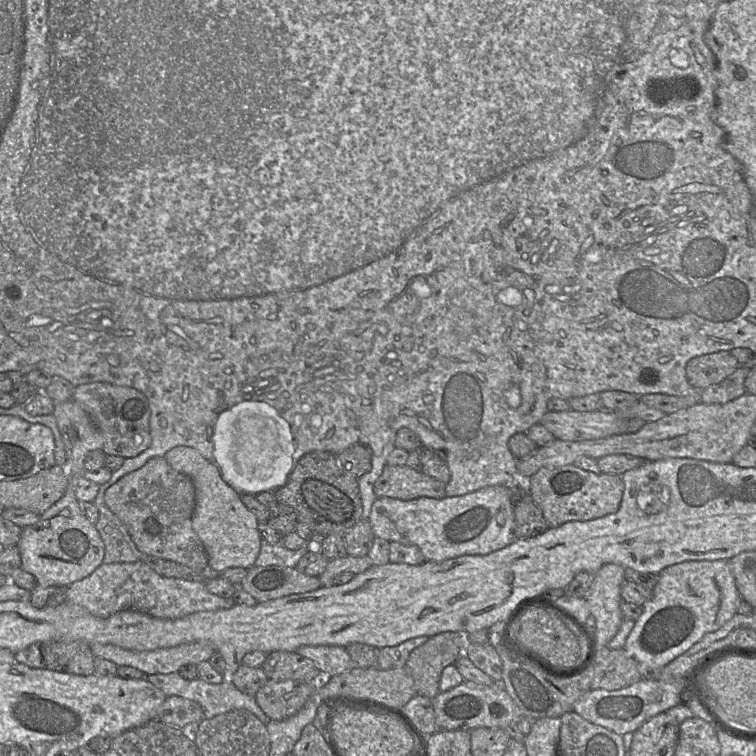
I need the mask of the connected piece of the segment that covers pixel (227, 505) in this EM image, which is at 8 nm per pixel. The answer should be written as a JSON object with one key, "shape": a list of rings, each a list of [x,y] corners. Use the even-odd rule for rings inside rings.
{"shape":[[[186,446],[170,449],[164,458],[175,471],[188,476],[193,482],[196,503],[192,527],[207,553],[208,566],[218,572],[235,567],[250,569],[255,566],[262,544],[259,521],[242,503],[240,494],[223,480],[218,467],[194,448]]]}

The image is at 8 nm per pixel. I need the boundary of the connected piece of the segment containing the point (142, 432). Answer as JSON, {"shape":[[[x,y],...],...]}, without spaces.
{"shape":[[[93,382],[76,386],[72,399],[86,411],[104,437],[104,454],[132,458],[150,446],[149,400],[139,390],[107,382]]]}

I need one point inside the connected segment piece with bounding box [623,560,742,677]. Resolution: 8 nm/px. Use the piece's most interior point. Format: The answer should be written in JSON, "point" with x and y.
{"point":[692,598]}

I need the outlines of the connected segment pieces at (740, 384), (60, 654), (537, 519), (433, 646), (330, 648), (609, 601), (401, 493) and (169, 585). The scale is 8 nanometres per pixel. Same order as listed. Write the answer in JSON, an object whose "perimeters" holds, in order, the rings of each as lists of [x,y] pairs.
{"perimeters":[[[[739,367],[723,381],[711,385],[700,392],[700,402],[704,404],[725,404],[746,393],[745,379],[750,369]]],[[[81,640],[50,641],[40,644],[45,667],[51,671],[88,676],[95,672],[94,655]]],[[[516,481],[509,485],[515,521],[515,539],[538,536],[550,528],[541,509],[535,504],[530,492],[521,488]]],[[[444,632],[415,648],[406,661],[418,695],[433,699],[439,691],[439,682],[445,667],[454,664],[464,652],[464,635]]],[[[304,645],[296,653],[312,660],[320,671],[335,676],[355,667],[345,647],[335,645]]],[[[614,563],[601,567],[594,575],[593,583],[584,597],[595,622],[595,627],[591,629],[595,654],[597,649],[608,645],[624,620],[620,608],[624,570],[623,566]]],[[[386,464],[374,484],[377,497],[412,500],[419,497],[442,499],[446,497],[446,484],[405,465]]],[[[141,561],[100,565],[89,576],[67,587],[66,602],[82,606],[99,618],[130,610],[165,620],[179,619],[195,612],[228,609],[235,605],[232,598],[225,599],[210,593],[205,582],[164,577]]]]}

